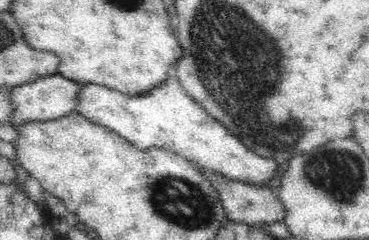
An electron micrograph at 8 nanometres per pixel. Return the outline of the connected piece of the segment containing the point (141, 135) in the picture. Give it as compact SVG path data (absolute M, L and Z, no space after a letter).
M170 77L167 84L145 96L124 96L103 85L80 83L80 86L83 86L83 92L74 112L86 115L91 122L101 123L139 150L165 149L243 184L267 186L267 182L277 174L277 159L255 154L247 148L238 136L231 134L227 127L203 110L183 90L176 77Z

